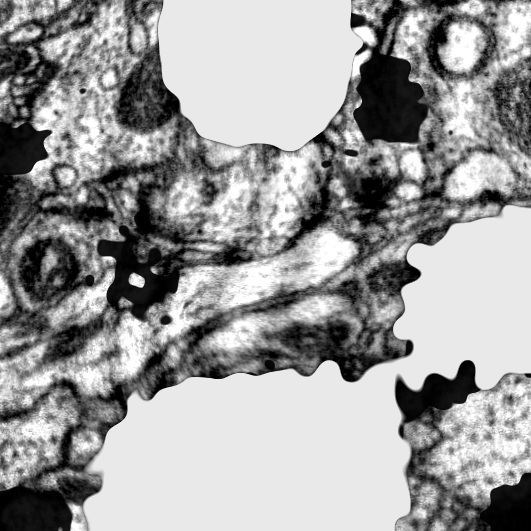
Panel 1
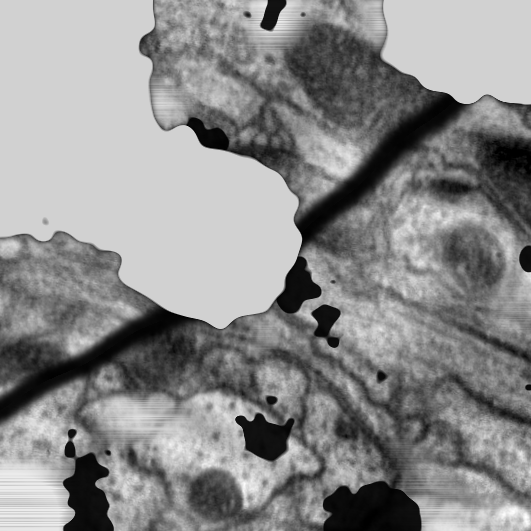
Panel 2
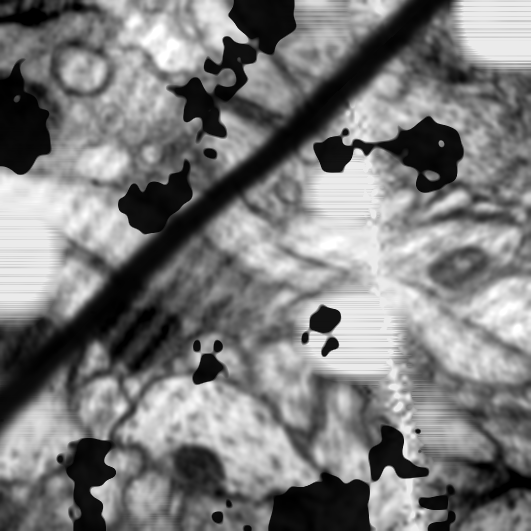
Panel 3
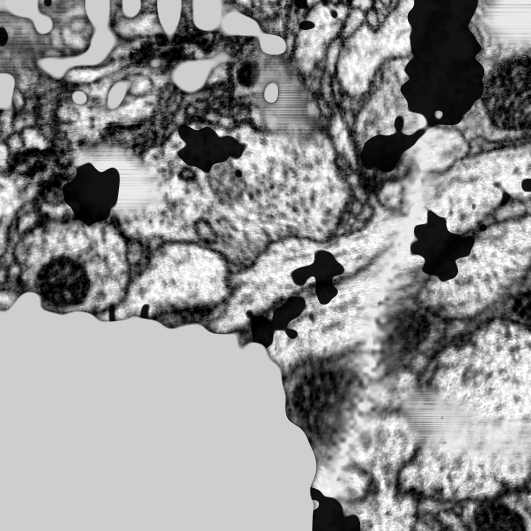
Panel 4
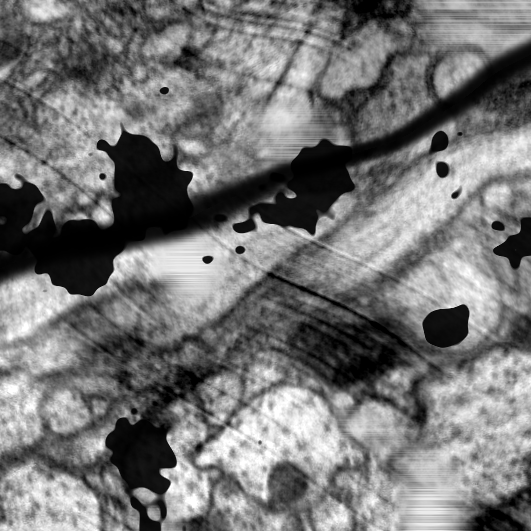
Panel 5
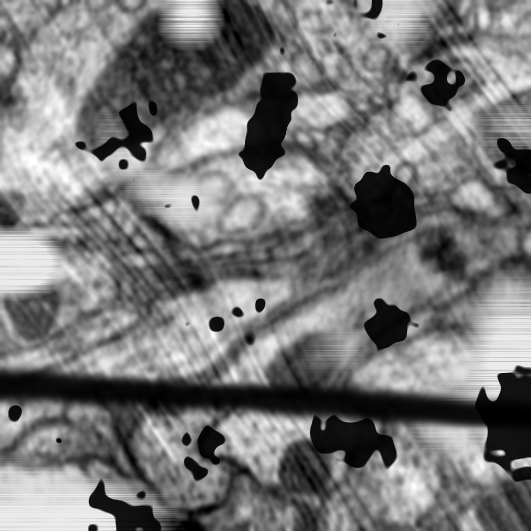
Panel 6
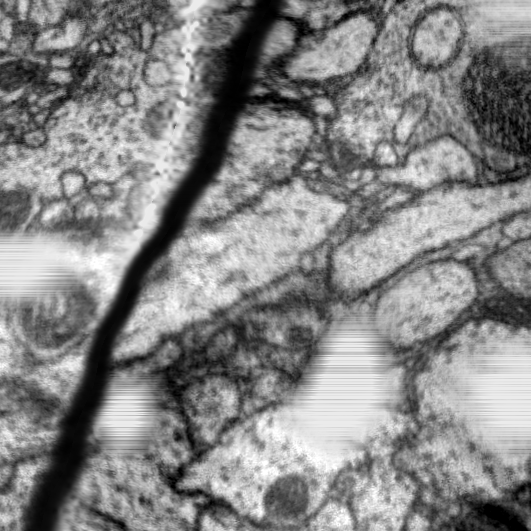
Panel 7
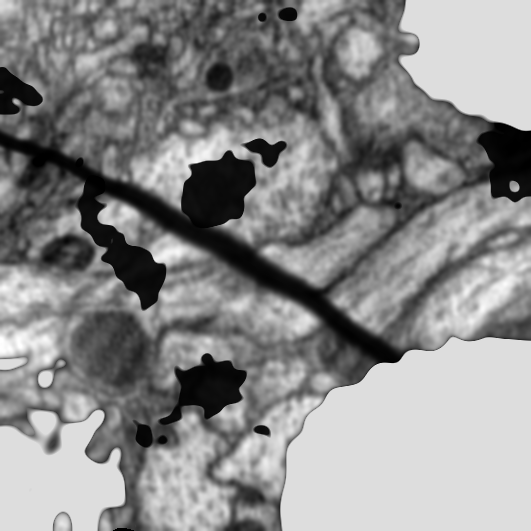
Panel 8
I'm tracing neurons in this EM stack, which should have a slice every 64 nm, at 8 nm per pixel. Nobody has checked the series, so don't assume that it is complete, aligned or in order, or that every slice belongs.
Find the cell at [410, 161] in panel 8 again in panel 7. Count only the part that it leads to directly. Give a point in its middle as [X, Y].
[425, 168]

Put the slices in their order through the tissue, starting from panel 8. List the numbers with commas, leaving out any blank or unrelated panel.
8, 4, 3, 5, 7, 1, 2, 6

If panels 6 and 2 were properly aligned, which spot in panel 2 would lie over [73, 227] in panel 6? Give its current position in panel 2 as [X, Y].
[423, 168]

